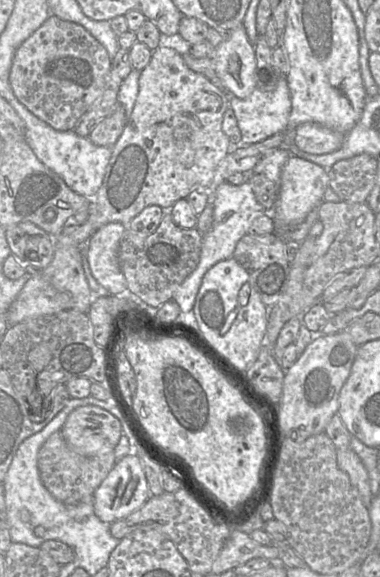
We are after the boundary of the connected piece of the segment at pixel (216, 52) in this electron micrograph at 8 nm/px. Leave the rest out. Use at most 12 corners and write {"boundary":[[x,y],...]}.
{"boundary":[[243,25],[210,58],[222,88],[246,99],[256,89],[255,45]]}

